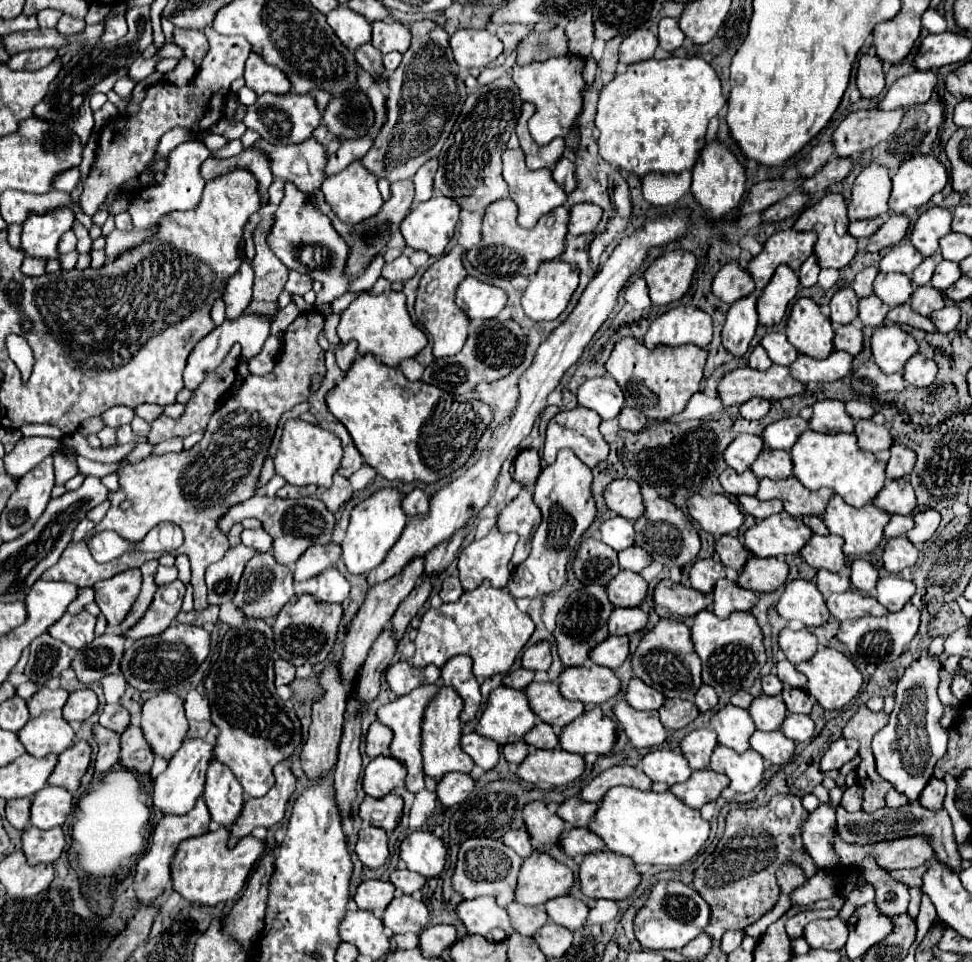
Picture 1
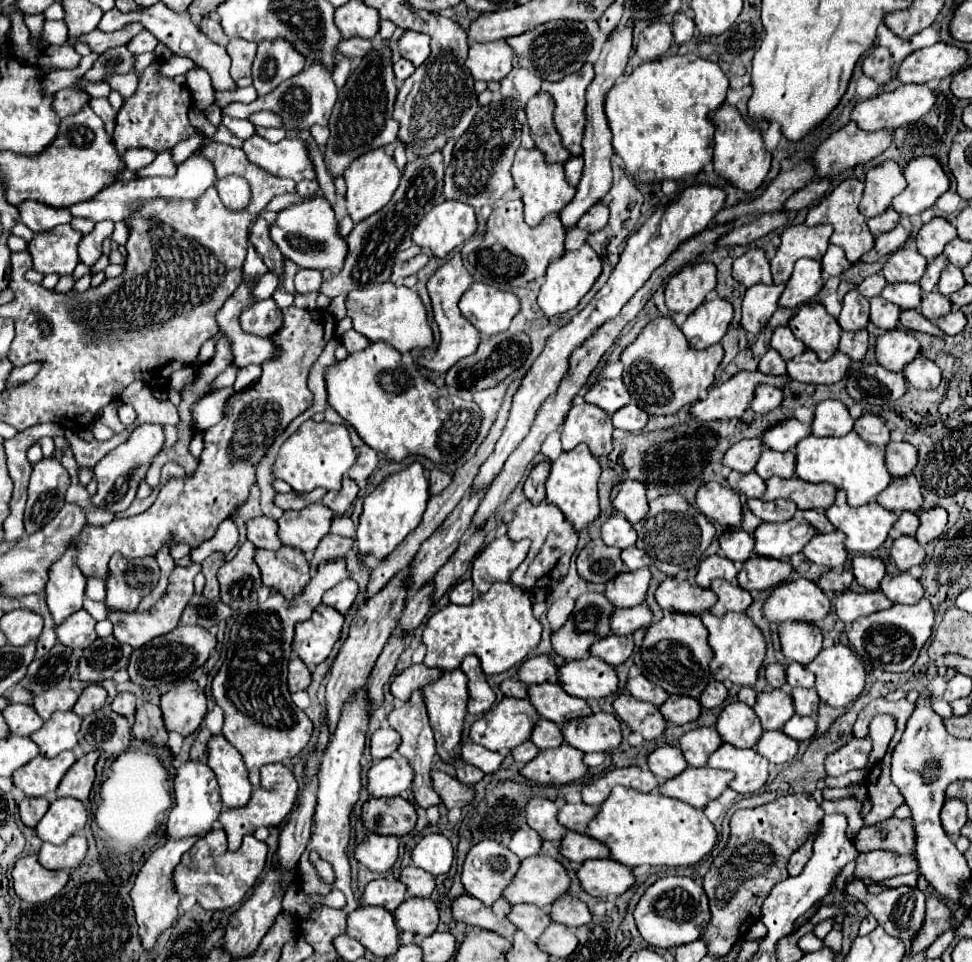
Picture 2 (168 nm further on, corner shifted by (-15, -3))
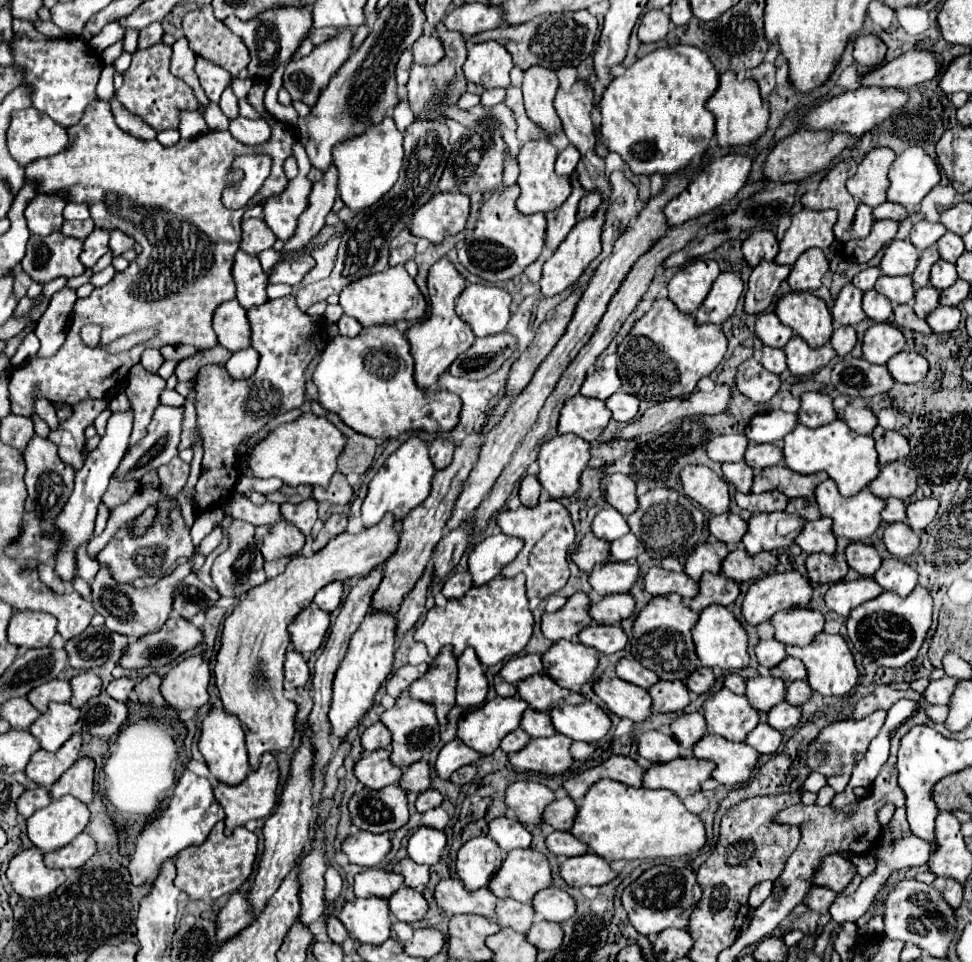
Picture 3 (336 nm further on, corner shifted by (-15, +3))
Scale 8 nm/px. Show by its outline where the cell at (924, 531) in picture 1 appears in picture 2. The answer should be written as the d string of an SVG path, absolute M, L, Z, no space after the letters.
M936 506L932 510L920 510L918 518L920 518L920 530L916 530L916 540L922 546L926 546L942 536L946 522L948 522L948 512Z

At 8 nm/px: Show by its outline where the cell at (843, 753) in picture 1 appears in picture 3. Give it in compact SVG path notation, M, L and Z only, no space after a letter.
M874 712L872 716L866 716L864 720L844 720L830 724L820 732L820 736L808 746L808 766L814 772L820 772L824 776L834 776L834 774L852 774L854 766L864 758L868 744L878 736L882 724L884 724L886 712Z

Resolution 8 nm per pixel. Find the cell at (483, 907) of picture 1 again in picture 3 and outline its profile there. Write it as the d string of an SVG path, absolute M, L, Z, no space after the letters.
M450 878L440 880L434 894L438 906L448 914L480 914L484 918L496 918L496 904L498 898L488 890L480 888L476 892L468 892L462 884L462 880Z

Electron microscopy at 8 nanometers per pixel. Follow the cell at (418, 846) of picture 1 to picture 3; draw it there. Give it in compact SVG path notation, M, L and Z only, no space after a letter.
M422 826L412 834L412 838L408 842L408 856L418 864L432 866L440 860L444 846L446 846L444 832L440 832L436 828Z

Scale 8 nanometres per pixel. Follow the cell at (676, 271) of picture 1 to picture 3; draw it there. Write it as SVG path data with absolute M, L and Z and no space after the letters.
M692 260L682 266L668 282L668 298L680 312L692 314L708 296L720 270L714 260Z

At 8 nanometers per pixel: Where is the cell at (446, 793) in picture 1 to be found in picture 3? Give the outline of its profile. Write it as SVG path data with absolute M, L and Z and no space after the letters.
M420 760L420 762L412 764L404 772L404 776L402 776L398 786L404 788L404 790L412 790L416 794L428 790L430 788L430 764L426 760Z

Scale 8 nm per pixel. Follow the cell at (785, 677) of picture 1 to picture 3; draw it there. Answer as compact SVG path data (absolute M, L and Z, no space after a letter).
M788 656L784 662L780 662L780 664L776 666L776 670L772 668L770 672L772 672L772 676L782 678L786 684L790 684L790 682L794 682L794 680L806 680L806 676L808 676L804 664L802 664L800 660L796 660L794 656Z

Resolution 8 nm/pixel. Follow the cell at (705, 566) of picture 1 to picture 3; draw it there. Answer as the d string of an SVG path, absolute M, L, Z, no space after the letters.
M706 542L700 544L686 562L686 574L692 580L700 580L700 576L704 572L712 572L712 574L720 574L722 572L722 562L728 556L728 546L724 542Z

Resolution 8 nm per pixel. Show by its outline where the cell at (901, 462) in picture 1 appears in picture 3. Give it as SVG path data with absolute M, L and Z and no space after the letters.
M878 426L872 432L872 438L876 440L876 450L878 450L880 464L890 464L894 460L906 458L908 452L910 452L908 440L898 432L890 432L890 430L884 430L884 428Z

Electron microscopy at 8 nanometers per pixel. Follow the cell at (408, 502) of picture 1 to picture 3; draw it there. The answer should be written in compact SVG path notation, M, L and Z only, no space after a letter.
M436 438L434 442L430 442L428 448L430 448L430 460L436 470L444 470L452 462L454 444L448 438Z

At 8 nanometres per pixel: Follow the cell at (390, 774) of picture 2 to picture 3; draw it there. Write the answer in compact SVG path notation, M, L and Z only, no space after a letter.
M384 748L366 752L364 758L356 762L354 774L366 788L372 788L372 790L398 784L402 778L402 770L390 762L390 750L384 750Z

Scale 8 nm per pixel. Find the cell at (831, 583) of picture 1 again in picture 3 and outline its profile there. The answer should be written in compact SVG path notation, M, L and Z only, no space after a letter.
M810 554L806 560L808 578L812 584L834 584L844 580L848 572L846 560L828 554Z

